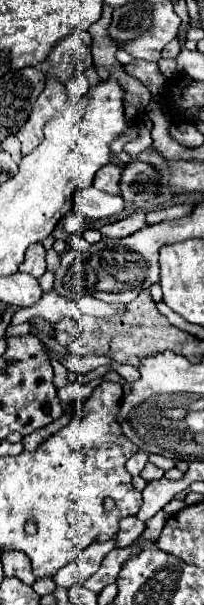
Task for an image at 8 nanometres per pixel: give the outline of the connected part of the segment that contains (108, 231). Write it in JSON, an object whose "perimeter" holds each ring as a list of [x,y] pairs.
{"perimeter":[[[131,213],[129,217],[125,219],[119,219],[115,223],[107,223],[101,227],[101,235],[103,237],[113,237],[113,239],[119,239],[119,237],[127,237],[139,229],[143,229],[147,223],[145,223],[145,213]]]}

